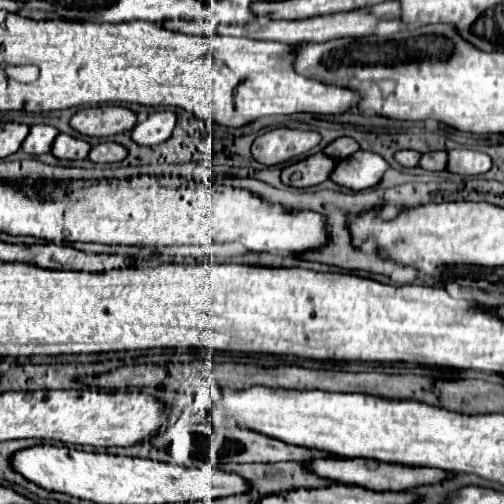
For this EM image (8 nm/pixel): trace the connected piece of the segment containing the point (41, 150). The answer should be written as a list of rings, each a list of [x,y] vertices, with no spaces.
[[[36,124],[36,126],[30,128],[30,134],[24,140],[22,150],[26,154],[36,154],[36,156],[46,154],[46,152],[50,152],[56,134],[58,134],[58,130],[50,124]]]

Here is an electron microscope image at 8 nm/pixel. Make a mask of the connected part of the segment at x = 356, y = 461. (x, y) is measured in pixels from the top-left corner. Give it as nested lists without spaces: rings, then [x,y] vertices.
[[[314,458],[306,466],[310,466],[310,470],[318,474],[320,478],[328,478],[328,480],[342,482],[342,484],[356,484],[368,490],[392,490],[392,492],[402,492],[414,486],[434,484],[450,476],[450,472],[446,470],[414,468],[414,466],[404,466],[404,464],[384,464],[384,462],[374,462],[366,458]]]

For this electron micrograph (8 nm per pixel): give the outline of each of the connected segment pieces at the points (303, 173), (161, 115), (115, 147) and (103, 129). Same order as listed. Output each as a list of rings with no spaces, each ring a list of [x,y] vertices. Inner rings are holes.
[[[314,154],[286,168],[282,172],[282,182],[296,186],[296,188],[310,188],[310,186],[316,186],[328,180],[334,168],[336,168],[336,162],[332,158],[328,158],[326,154]],[[292,172],[300,172],[300,178],[292,180]]]
[[[172,110],[154,112],[144,122],[134,126],[132,140],[142,146],[154,146],[168,140],[174,126],[176,126],[176,114]]]
[[[100,142],[98,146],[94,146],[90,150],[90,160],[92,162],[102,162],[102,164],[108,164],[108,162],[122,162],[126,158],[128,150],[118,144],[118,142]]]
[[[114,104],[80,108],[70,120],[70,126],[74,130],[98,138],[130,132],[134,124],[136,124],[136,114],[130,108],[114,106]]]

